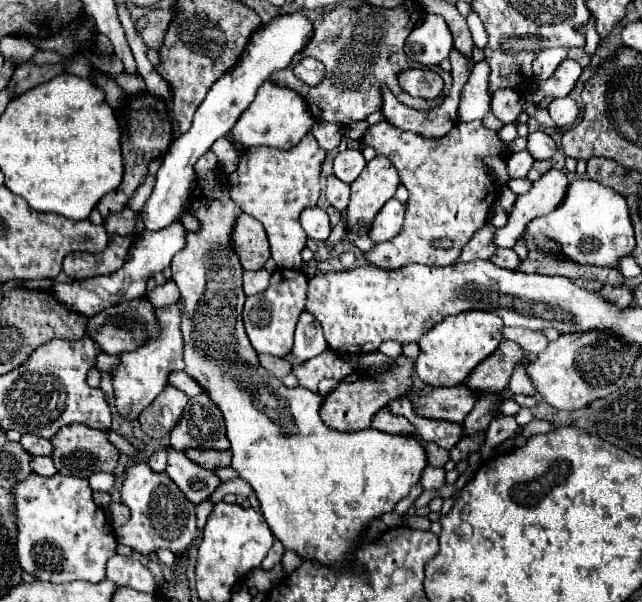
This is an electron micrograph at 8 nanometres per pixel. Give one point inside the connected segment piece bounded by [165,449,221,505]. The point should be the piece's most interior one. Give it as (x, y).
(197, 483)

